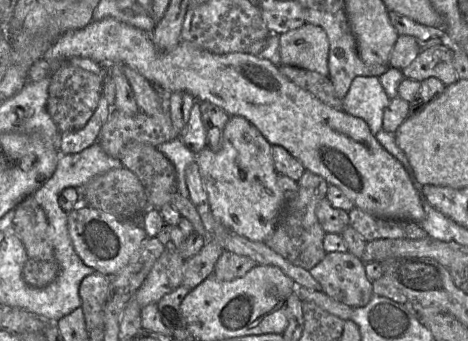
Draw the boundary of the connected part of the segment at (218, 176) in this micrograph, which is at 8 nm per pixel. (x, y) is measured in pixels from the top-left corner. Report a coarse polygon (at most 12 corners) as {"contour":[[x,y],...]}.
{"contour":[[229,116],[195,154],[216,220],[264,242],[286,203],[271,144]]}

